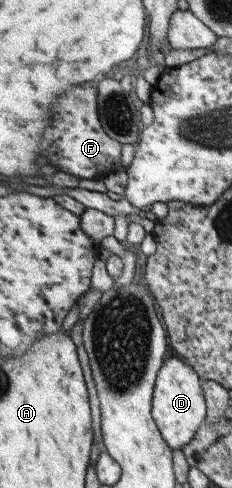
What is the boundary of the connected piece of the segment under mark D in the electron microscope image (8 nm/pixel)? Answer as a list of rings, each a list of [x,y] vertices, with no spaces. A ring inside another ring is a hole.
[[[174,357],[166,360],[162,366],[162,380],[158,380],[158,396],[153,396],[153,399],[154,416],[158,416],[158,424],[162,424],[161,435],[166,436],[171,449],[182,449],[195,437],[206,418],[204,395],[200,378],[190,366]]]

